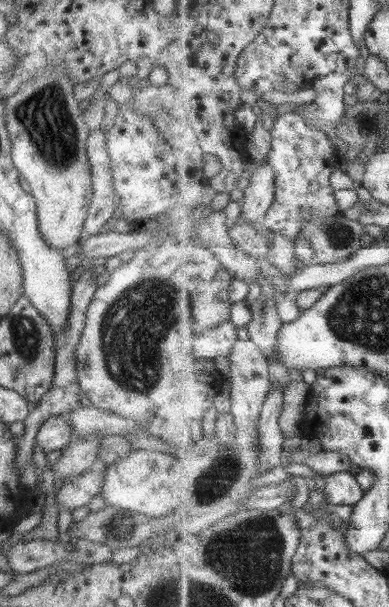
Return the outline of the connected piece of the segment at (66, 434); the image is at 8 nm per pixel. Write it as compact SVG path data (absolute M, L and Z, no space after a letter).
M55 415L39 425L34 436L34 444L47 453L52 450L62 450L73 437L71 427L66 420L60 415Z

